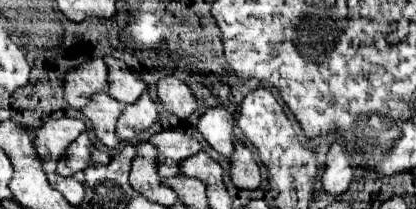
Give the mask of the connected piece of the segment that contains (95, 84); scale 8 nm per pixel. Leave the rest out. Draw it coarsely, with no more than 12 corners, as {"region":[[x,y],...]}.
{"region":[[91,58],[65,76],[65,100],[83,110],[107,92],[107,66]]}

